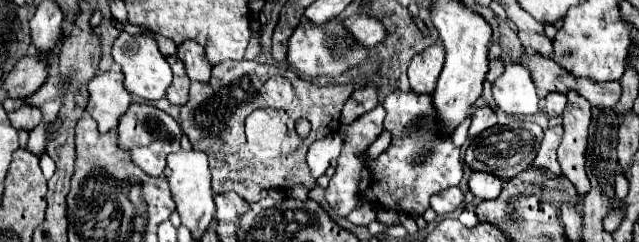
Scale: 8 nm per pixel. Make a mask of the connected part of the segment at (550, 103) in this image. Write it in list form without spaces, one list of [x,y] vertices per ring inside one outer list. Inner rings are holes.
[[[548,93],[544,97],[544,113],[548,117],[560,117],[566,107],[566,95],[564,93]]]

